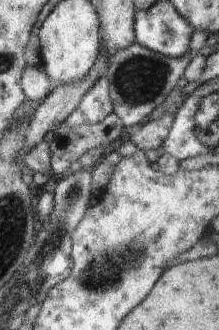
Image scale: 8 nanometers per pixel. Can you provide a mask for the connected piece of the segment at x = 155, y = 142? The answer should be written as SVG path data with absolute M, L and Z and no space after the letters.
M176 111L163 112L156 120L150 119L138 132L131 135L131 142L144 152L157 149L168 137L175 114Z

